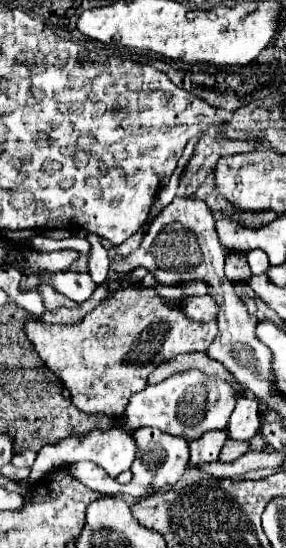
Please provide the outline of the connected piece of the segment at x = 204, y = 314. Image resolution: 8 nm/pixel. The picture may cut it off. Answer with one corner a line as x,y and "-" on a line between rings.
205,294
205,296
191,296
183,300
181,310
185,312
187,318
191,320
199,320
199,322
209,322
213,318
217,318
217,302
213,300
213,296

